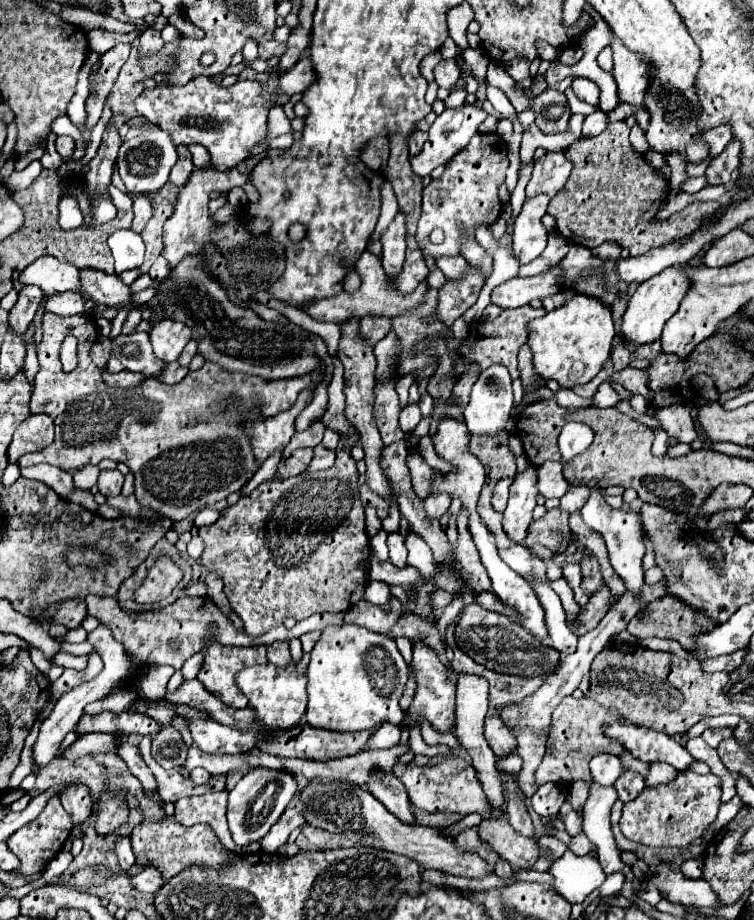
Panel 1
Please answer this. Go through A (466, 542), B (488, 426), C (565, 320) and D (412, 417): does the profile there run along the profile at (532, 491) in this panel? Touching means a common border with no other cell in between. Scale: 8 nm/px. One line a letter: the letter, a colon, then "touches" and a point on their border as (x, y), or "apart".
A: apart
B: apart
C: apart
D: apart

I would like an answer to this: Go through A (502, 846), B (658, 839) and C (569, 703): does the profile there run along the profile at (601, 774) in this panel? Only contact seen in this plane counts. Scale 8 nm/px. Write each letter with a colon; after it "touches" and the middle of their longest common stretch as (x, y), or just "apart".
A: apart
B: apart
C: touches (593, 757)

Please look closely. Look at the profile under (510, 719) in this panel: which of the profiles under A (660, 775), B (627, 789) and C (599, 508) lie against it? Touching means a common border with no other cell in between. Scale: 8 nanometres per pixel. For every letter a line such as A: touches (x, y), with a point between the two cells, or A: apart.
A: apart
B: apart
C: touches (633, 591)

